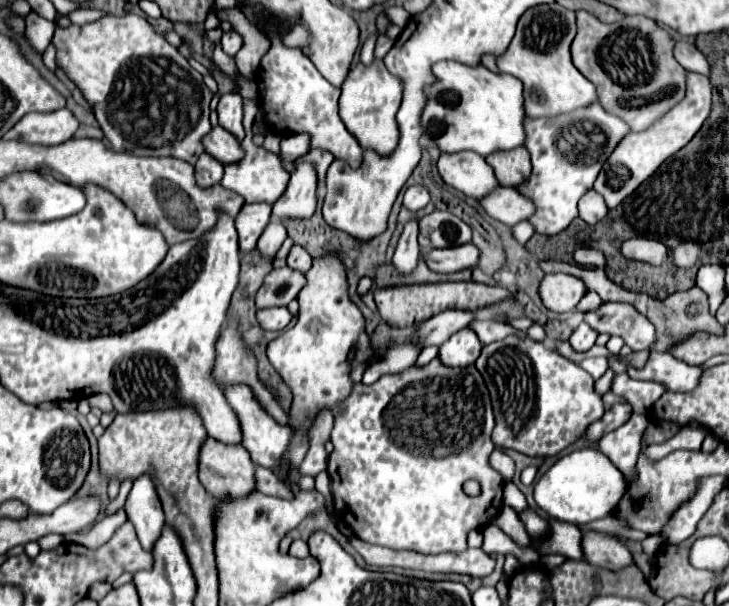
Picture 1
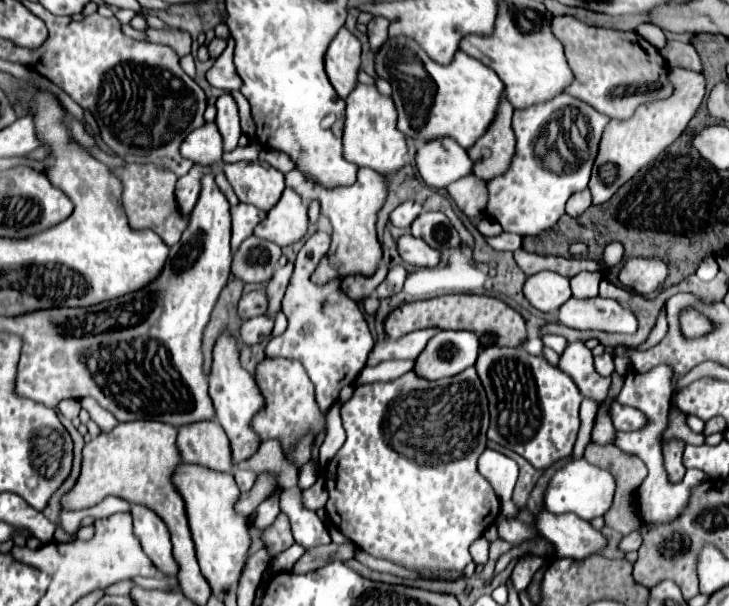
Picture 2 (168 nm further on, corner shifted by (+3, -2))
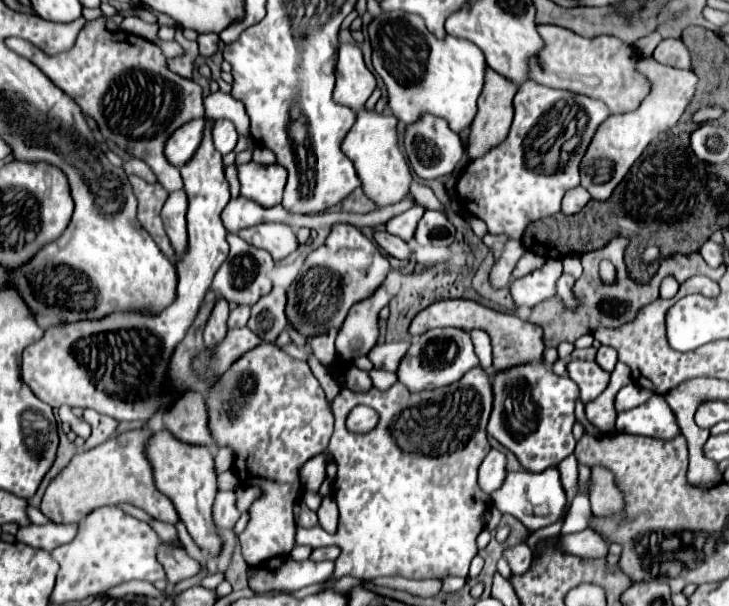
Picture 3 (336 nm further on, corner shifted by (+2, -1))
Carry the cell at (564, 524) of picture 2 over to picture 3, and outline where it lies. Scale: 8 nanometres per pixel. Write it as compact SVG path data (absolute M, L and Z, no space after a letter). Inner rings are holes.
M551 467L543 473L531 473L531 471L507 471L503 485L491 493L491 503L507 515L513 515L515 519L519 519L529 531L537 531L541 527L547 527L551 523L555 523L565 509L565 491L561 485L561 477L557 467ZM539 505L547 507L547 515L537 515L535 509Z

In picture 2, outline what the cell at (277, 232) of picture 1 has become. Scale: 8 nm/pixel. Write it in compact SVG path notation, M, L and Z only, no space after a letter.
M250 236L246 238L246 242L242 242L238 254L234 254L232 274L236 278L242 278L244 282L268 280L274 274L272 268L276 266L280 254L282 250L278 244L258 236Z

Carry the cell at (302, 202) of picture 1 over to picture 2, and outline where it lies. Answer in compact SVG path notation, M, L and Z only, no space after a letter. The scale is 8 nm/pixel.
M286 188L280 202L268 216L254 228L254 234L276 242L278 246L288 246L298 242L308 230L308 206L296 194L296 190Z

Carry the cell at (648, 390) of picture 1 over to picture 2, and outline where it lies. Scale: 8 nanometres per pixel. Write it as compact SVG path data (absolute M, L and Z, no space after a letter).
M576 340L566 346L564 354L560 356L558 368L574 378L576 386L582 390L582 396L598 398L598 402L604 402L610 396L612 378L596 374L592 364L592 352L586 348L584 340Z

